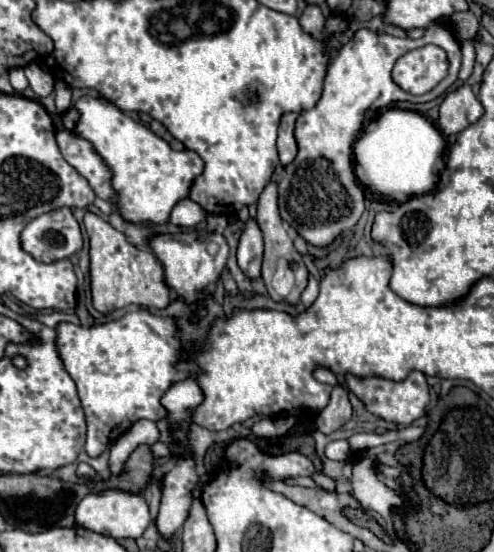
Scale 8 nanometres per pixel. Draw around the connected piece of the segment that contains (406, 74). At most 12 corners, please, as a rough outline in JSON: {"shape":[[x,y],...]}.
{"shape":[[437,45],[405,53],[393,67],[395,83],[421,95],[447,75]]}

